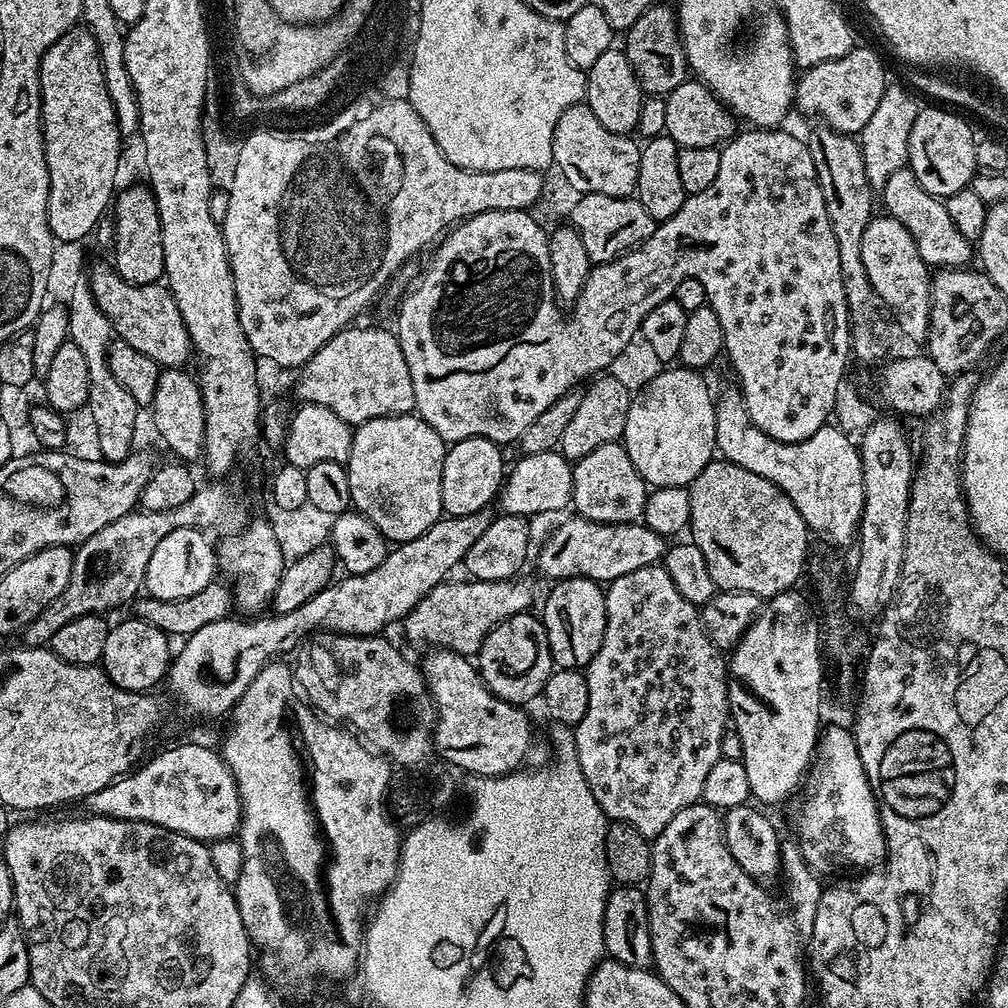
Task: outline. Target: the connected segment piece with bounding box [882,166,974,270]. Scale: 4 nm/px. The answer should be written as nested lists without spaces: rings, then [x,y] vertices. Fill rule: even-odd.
[[[906,166],[902,170],[896,170],[890,174],[886,180],[886,186],[882,189],[884,196],[883,211],[889,216],[893,216],[906,230],[910,230],[910,238],[914,238],[914,246],[918,246],[918,254],[922,254],[924,263],[929,269],[939,270],[941,268],[963,268],[969,263],[968,259],[973,259],[974,244],[958,231],[958,226],[954,226],[954,221],[950,219],[947,203],[941,197],[931,196],[922,188],[921,182],[912,173],[911,169]]]

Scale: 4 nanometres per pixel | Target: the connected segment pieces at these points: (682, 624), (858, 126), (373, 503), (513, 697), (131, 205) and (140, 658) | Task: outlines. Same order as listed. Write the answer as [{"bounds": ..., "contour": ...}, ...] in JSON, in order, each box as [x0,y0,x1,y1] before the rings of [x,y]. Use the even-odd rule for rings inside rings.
[{"bounds":[574,563,730,838],"contour":[[[663,563],[642,566],[642,570],[630,570],[630,574],[622,574],[622,578],[611,581],[607,585],[606,595],[606,630],[602,638],[602,646],[598,646],[598,654],[588,663],[586,675],[590,686],[590,706],[586,706],[586,714],[582,722],[574,726],[576,733],[576,753],[578,762],[582,766],[582,774],[598,802],[602,806],[604,815],[609,821],[628,823],[634,826],[640,834],[647,838],[655,838],[666,830],[666,822],[678,814],[686,806],[697,803],[704,795],[706,777],[710,775],[710,769],[714,762],[722,757],[722,738],[730,728],[730,713],[728,711],[728,660],[725,653],[714,646],[714,642],[708,637],[704,623],[700,617],[700,608],[695,604],[686,602],[682,594],[678,594],[677,587],[666,574]]]},{"bounds":[795,46,890,134],"contour":[[[853,46],[842,58],[834,58],[830,62],[822,62],[813,68],[803,69],[796,82],[795,107],[801,108],[808,116],[821,116],[823,123],[836,132],[858,134],[870,122],[874,110],[878,110],[878,102],[882,102],[882,94],[890,83],[890,77],[884,73],[884,64],[880,56],[872,48]]]},{"bounds":[348,415,445,545],"contour":[[[419,415],[375,416],[364,424],[355,425],[352,445],[348,455],[348,481],[352,508],[360,512],[393,545],[405,544],[430,530],[442,519],[442,466],[444,465],[445,440]]]},{"bounds":[478,611,554,706],"contour":[[[531,611],[519,612],[503,620],[498,627],[490,630],[490,634],[482,642],[478,653],[478,671],[484,679],[485,686],[498,698],[521,706],[527,705],[527,700],[532,700],[535,696],[537,699],[543,693],[544,684],[552,677],[554,671],[544,621],[539,615],[532,615]]]},{"bounds":[114,183,164,284],"contour":[[[143,183],[119,189],[114,200],[114,267],[131,284],[155,284],[164,280],[164,251],[158,218],[158,202],[151,188]],[[124,188],[124,189],[123,189]]]},{"bounds":[102,618,173,692],"contour":[[[129,618],[121,624],[113,623],[106,634],[106,650],[102,650],[102,667],[105,674],[122,690],[148,692],[168,675],[168,665],[173,659],[173,649],[168,649],[168,633],[150,626],[150,622]]]}]

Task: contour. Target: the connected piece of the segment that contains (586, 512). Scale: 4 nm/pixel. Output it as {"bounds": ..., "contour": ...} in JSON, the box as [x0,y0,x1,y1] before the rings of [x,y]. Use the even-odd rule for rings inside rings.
{"bounds":[571,443,650,524],"contour":[[[623,443],[607,444],[598,446],[598,450],[590,450],[586,458],[572,464],[572,477],[574,490],[571,507],[575,515],[599,524],[631,524],[643,517],[650,488],[645,484],[642,474],[638,474],[634,462],[630,462],[630,454]]]}

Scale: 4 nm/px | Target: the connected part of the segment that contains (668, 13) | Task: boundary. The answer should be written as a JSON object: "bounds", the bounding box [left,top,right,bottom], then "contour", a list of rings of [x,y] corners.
{"bounds":[622,2,688,97],"contour":[[[660,2],[653,3],[631,28],[625,31],[623,38],[625,40],[622,50],[645,95],[665,97],[688,78],[684,45],[679,43],[679,23],[675,11],[669,5],[666,7]]]}

